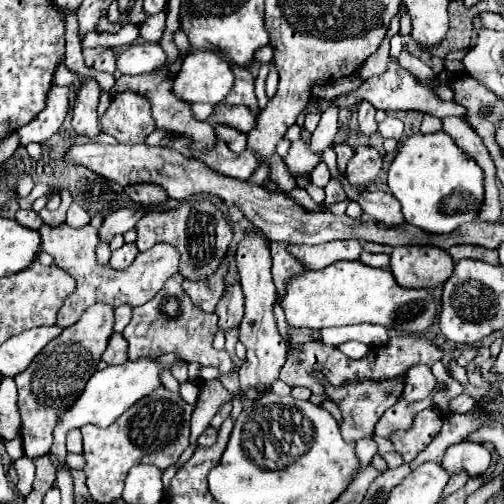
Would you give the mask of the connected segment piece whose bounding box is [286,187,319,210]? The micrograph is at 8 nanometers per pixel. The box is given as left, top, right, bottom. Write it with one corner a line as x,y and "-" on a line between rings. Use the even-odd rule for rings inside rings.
294,188
289,194
286,194
292,200
295,200
297,204
300,205
300,202
303,201
303,208
307,208
307,210
319,210
319,206
311,200
311,196
305,192
304,188

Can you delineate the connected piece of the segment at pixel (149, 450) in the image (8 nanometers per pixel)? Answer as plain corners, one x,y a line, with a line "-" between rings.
159,388
153,394
139,400
133,408
119,416
109,428
97,428
87,424
83,432
83,452
85,452
85,476
91,498
97,502
111,502
120,498
125,476
135,464
155,464
161,470
175,464
183,450
189,446
189,420
193,406
189,406
179,394

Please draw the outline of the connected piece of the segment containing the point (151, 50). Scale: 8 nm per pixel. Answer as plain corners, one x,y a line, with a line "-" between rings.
131,44
117,56
117,68
127,76
137,76
165,64
165,58
159,44

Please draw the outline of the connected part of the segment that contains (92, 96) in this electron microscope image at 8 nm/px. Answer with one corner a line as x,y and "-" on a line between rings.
83,76
81,92
75,98
75,108
71,114
71,126
79,136
97,138
101,134
97,102
99,102
99,84
91,76

